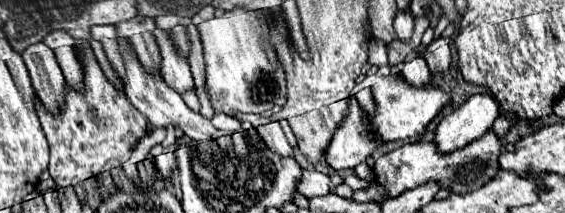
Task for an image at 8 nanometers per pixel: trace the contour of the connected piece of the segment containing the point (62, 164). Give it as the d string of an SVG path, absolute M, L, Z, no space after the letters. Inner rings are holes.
M97 65L93 71L85 71L83 95L67 93L67 105L59 117L51 117L51 113L39 101L35 103L35 109L41 125L45 127L51 149L49 173L59 187L75 187L89 177L123 165L131 157L135 139L139 139L149 125L149 121L107 81Z

